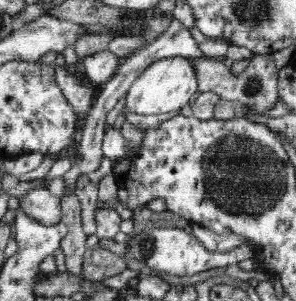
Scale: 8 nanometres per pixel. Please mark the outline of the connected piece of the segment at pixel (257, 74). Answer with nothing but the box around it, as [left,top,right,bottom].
[189,54,278,114]

